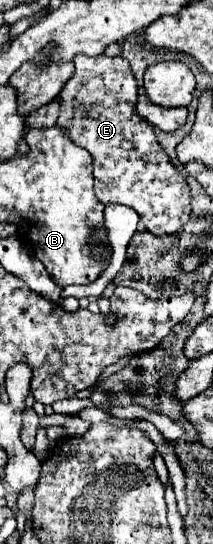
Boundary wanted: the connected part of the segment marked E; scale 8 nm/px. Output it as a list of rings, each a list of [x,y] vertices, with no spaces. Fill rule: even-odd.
[[[80,54],[74,64],[76,74],[60,94],[58,124],[74,144],[92,154],[98,200],[134,208],[146,230],[156,236],[178,232],[190,218],[190,186],[158,144],[154,128],[134,110],[138,86],[130,64],[122,56],[110,58],[104,54],[94,58]]]

